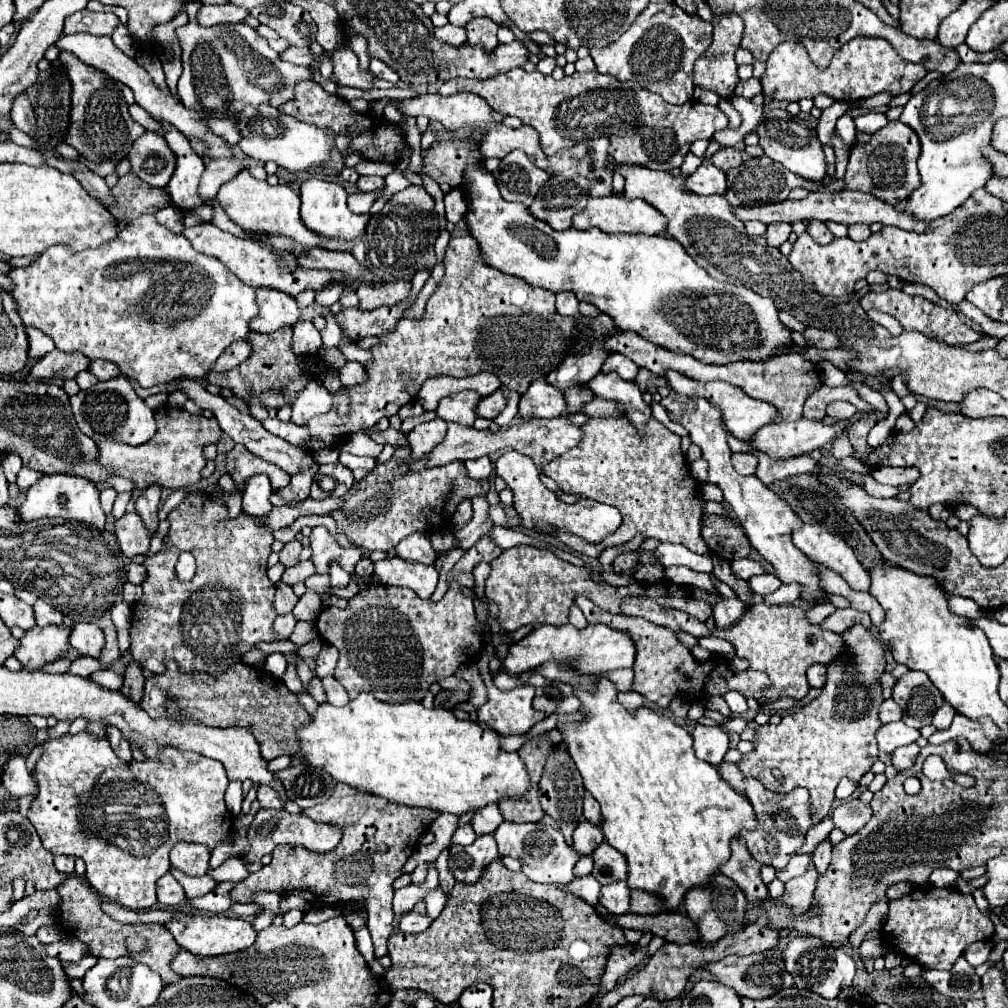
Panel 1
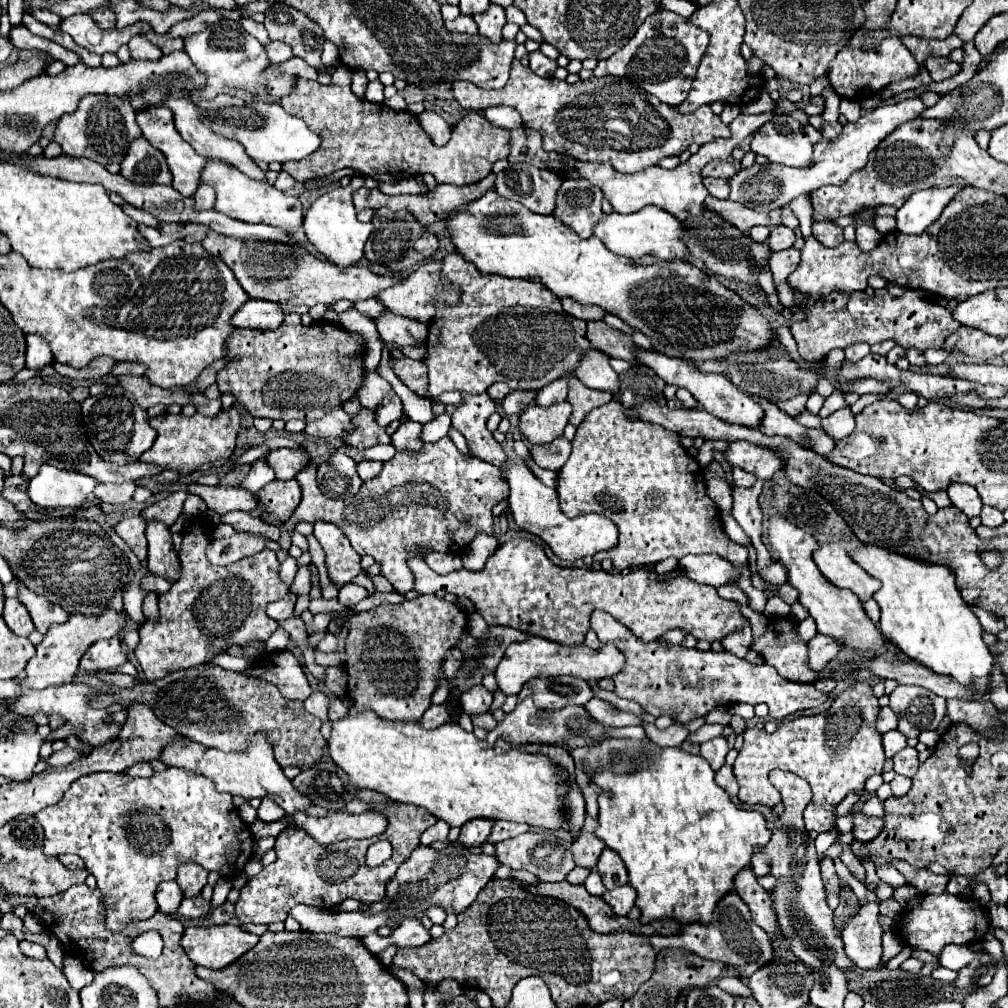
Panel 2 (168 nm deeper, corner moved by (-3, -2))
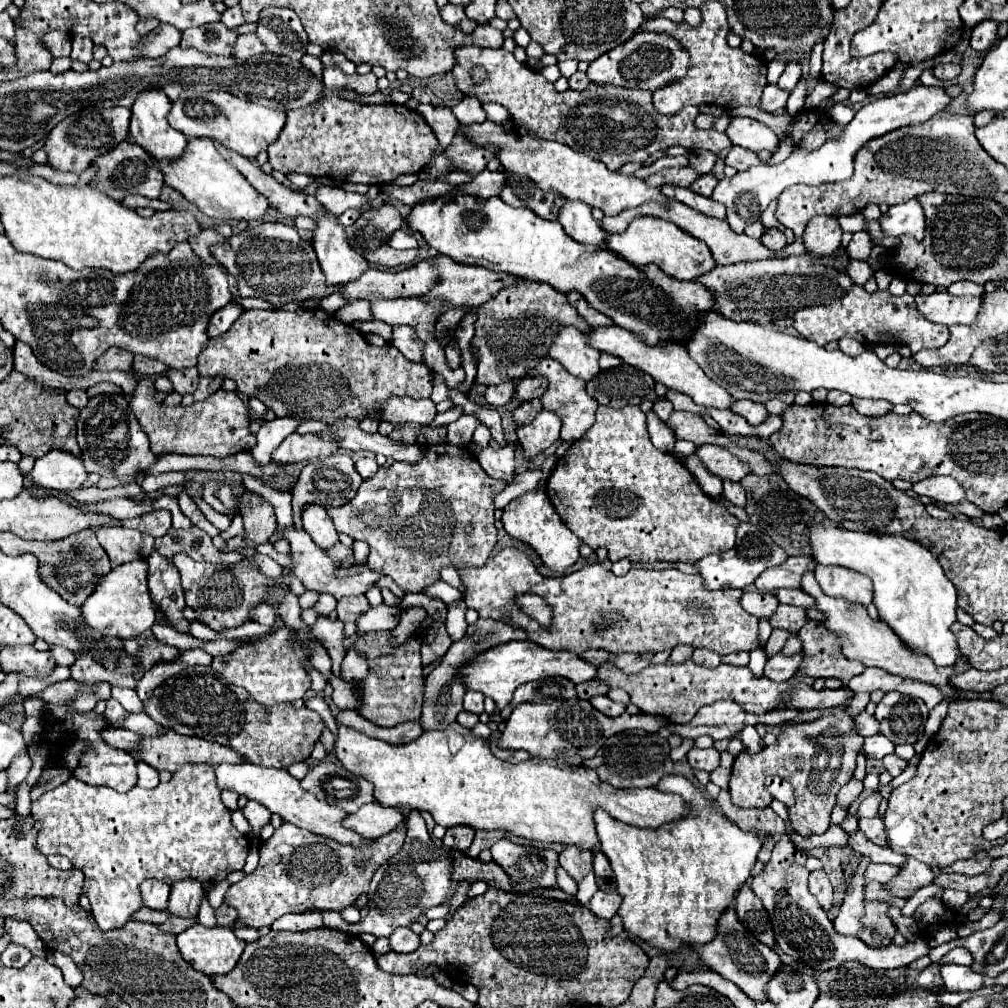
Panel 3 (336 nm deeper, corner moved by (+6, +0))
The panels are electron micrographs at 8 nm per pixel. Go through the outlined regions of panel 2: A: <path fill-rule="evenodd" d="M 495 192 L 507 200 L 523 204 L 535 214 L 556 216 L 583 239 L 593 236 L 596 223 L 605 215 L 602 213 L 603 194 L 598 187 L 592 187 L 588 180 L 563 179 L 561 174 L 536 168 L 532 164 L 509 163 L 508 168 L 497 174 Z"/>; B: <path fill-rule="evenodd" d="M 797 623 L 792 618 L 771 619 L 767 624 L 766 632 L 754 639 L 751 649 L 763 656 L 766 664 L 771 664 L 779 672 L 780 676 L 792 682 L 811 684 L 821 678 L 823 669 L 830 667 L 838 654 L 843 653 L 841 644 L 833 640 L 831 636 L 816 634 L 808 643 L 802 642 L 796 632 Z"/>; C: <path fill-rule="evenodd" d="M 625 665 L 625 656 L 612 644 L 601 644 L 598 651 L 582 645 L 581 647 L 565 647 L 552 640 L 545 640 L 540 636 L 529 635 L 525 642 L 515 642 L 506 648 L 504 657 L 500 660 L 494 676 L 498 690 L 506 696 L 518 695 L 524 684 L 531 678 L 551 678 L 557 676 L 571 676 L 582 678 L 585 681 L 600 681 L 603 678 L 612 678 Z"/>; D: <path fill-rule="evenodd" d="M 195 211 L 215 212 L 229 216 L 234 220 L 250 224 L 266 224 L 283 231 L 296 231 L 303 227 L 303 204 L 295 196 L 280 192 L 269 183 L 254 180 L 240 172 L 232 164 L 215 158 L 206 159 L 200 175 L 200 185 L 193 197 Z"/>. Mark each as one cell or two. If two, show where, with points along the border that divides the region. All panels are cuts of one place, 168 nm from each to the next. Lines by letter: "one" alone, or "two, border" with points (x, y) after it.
A: two, border (563, 179), (556, 193), (553, 214)
B: two, border (807, 643), (806, 663), (813, 671), (820, 673)
C: one
D: two, border (200, 185), (206, 183), (214, 192), (213, 208)

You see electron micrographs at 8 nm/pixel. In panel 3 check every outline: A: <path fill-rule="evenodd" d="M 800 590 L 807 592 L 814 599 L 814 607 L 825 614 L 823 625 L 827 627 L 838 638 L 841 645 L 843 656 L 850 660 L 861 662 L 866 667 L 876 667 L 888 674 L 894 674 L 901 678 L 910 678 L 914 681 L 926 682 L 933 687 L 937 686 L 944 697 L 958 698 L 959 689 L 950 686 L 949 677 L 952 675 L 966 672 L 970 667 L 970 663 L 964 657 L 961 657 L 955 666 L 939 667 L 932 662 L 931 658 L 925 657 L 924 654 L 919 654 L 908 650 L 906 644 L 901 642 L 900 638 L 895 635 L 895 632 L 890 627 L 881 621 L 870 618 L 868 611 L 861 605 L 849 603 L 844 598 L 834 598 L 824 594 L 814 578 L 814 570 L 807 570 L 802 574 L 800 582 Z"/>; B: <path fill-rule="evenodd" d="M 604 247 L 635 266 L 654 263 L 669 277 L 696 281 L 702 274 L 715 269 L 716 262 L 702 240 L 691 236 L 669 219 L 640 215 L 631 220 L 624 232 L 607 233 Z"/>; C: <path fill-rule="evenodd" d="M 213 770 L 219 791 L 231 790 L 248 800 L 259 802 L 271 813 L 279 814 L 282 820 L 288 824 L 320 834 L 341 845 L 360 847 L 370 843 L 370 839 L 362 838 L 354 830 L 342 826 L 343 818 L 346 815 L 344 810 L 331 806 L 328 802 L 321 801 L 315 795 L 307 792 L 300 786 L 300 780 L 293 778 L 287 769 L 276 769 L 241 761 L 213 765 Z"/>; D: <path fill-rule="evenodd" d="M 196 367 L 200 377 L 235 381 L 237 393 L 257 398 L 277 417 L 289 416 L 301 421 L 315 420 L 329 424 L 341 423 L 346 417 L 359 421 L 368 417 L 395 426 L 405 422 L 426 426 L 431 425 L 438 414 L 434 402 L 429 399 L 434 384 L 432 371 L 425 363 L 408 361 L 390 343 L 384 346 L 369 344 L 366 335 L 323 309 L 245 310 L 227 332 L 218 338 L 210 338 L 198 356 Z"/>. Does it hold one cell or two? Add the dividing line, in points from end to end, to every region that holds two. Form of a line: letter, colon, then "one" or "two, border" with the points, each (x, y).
A: one
B: one
C: one
D: two, border (428, 399), (413, 398), (406, 395), (390, 396), (380, 406), (378, 411), (379, 419)

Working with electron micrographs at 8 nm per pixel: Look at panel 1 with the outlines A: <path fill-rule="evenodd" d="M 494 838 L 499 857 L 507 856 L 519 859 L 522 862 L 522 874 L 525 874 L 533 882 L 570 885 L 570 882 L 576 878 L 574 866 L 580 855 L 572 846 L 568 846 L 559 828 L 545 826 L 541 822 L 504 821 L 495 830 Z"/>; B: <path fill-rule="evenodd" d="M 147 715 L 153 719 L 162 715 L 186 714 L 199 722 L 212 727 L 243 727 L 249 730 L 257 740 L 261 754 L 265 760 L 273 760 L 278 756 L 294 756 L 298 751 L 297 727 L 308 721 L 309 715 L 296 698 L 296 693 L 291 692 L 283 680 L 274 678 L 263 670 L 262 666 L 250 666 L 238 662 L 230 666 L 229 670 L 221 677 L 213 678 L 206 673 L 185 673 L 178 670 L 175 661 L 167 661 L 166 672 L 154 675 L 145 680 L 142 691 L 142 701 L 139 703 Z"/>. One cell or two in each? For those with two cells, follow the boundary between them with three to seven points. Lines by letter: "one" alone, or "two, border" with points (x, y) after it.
A: one
B: one

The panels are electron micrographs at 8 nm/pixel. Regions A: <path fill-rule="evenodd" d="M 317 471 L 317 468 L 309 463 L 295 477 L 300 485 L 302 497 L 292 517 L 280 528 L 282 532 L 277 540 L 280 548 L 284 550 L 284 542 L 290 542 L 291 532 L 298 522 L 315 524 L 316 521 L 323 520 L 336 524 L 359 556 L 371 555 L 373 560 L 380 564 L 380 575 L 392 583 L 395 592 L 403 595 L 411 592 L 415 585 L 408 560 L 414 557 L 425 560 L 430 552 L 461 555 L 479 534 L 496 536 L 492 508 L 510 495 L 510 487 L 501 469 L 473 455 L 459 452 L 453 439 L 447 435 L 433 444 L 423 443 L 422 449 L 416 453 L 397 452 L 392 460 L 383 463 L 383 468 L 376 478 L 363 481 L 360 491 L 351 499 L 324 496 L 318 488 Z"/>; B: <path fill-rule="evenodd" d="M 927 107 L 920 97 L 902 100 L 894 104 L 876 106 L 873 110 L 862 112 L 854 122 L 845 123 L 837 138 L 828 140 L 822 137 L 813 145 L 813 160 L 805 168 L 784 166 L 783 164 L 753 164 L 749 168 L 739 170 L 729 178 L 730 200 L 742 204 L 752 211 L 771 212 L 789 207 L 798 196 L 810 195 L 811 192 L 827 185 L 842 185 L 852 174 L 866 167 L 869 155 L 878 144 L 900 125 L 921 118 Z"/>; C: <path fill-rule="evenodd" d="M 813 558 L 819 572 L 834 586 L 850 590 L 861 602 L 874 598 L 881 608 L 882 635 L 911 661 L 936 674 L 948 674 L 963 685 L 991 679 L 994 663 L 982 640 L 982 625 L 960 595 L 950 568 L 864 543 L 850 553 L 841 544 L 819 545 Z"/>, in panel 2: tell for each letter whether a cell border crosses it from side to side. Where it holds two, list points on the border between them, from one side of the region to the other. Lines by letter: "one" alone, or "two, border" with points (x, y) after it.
A: one
B: one
C: two, border (849, 553), (869, 575), (875, 577), (881, 584), (874, 592), (873, 597)

